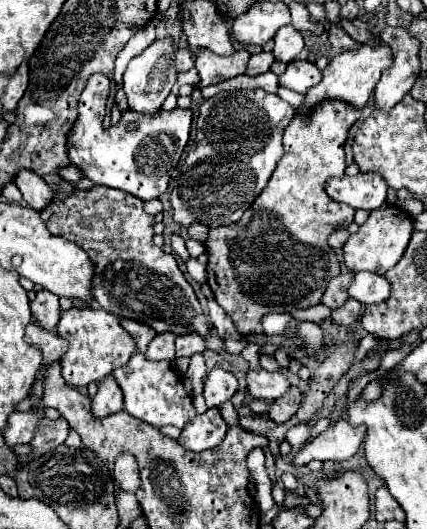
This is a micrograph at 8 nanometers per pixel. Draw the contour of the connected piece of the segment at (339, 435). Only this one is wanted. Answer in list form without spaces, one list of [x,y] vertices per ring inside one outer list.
[[[347,418],[323,430],[319,436],[307,440],[301,450],[293,454],[291,466],[305,466],[311,460],[337,460],[343,462],[357,454],[365,438],[365,426],[349,426]]]

